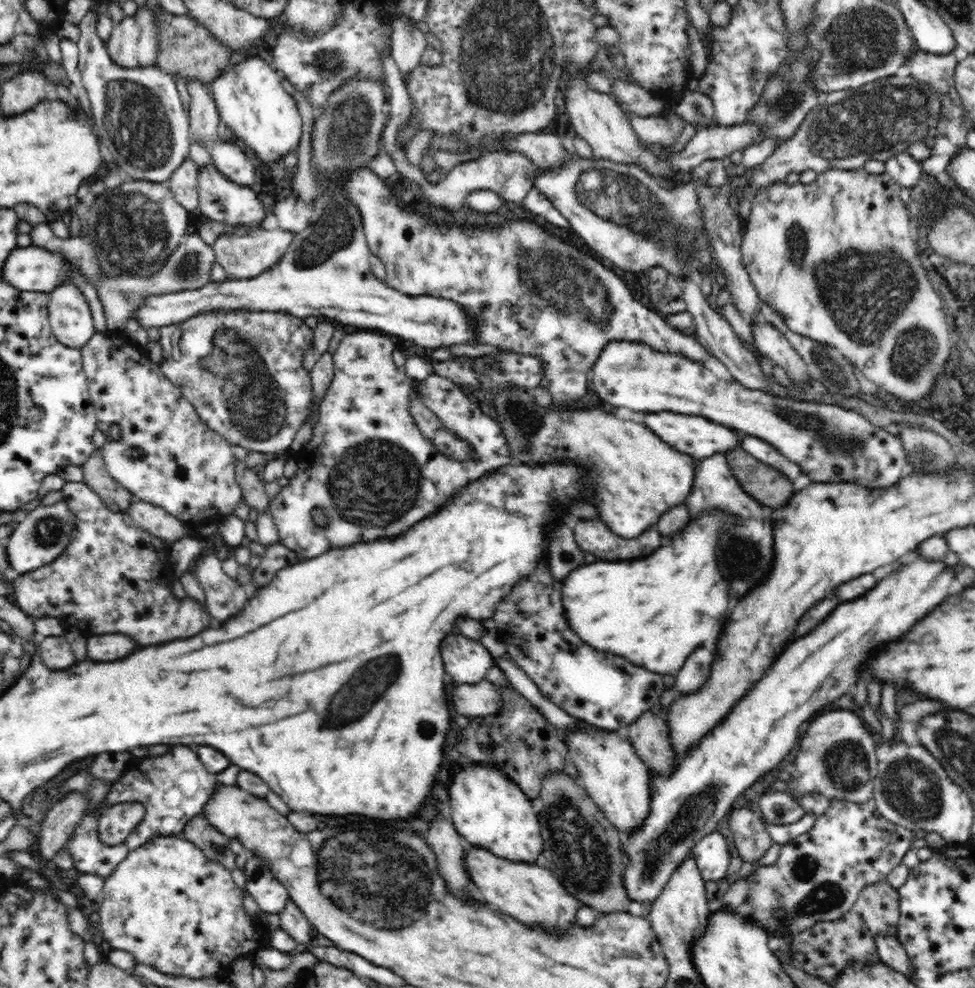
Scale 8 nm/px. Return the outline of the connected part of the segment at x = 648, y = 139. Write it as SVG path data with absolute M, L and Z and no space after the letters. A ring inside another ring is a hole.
M676 114L670 117L627 115L631 127L642 144L659 144L667 148L680 136L686 122Z

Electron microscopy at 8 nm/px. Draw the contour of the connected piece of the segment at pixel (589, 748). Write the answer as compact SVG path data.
M588 724L570 729L563 741L567 746L567 757L577 768L578 783L589 792L609 824L628 835L637 829L649 813L651 784L650 771L631 743L617 731L594 728Z

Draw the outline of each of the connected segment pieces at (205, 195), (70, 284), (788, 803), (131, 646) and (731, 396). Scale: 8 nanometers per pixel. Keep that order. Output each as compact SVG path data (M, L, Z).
M214 163L206 167L197 169L198 185L198 210L208 219L211 219L216 226L248 225L248 227L261 228L262 222L266 218L266 211L256 194L248 186L242 186L230 181L222 175Z
M64 281L51 290L48 312L56 339L68 347L81 350L95 333L87 298L74 281Z
M765 791L757 804L762 819L768 824L792 824L807 814L788 792Z
M120 633L87 636L87 660L112 662L136 651L138 644L133 638Z
M623 341L609 342L604 350L601 352L599 359L591 366L592 369L592 384L594 384L594 390L596 394L614 404L614 406L624 406L624 408L630 408L630 410L638 410L638 412L674 412L680 415L687 416L700 416L712 421L712 423L723 425L724 427L733 429L736 432L740 432L744 436L761 438L762 440L769 442L774 448L776 448L785 458L788 458L790 462L800 467L800 471L806 476L811 478L811 482L848 482L852 484L859 484L868 490L876 490L876 488L888 488L892 484L896 484L898 480L904 477L909 469L908 459L906 459L906 453L904 453L904 446L902 446L901 440L896 436L889 434L883 428L874 426L872 422L868 422L862 414L854 412L854 410L846 410L830 404L814 404L809 401L798 400L790 397L776 397L765 393L761 390L752 390L739 384L738 381L728 382L722 378L716 377L709 369L706 369L704 365L696 360L684 357L684 355L678 355L670 352L660 352L652 349L648 344Z

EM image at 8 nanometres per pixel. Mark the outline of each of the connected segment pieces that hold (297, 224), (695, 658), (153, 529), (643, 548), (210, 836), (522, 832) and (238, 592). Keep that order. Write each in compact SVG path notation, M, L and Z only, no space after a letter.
M298 194L278 201L273 208L277 226L284 231L299 233L308 226L308 218L312 214L311 205L298 197Z
M706 644L702 645L702 648L698 648L698 650L695 650L688 656L687 660L683 662L680 672L676 675L674 686L676 686L677 690L682 694L697 691L699 688L702 688L706 680L710 678L710 672L712 672L711 664L713 663L712 652L710 652L708 648L704 648L704 646L706 646Z
M134 499L126 512L140 529L168 543L180 540L188 534L184 522L155 504Z
M601 519L574 520L572 528L581 550L592 553L602 561L644 558L665 541L656 528L648 528L638 538L622 538L610 531Z
M204 815L193 816L182 830L182 837L200 848L208 859L222 864L230 872L237 867L229 838L210 825Z
M471 764L456 772L449 786L450 816L453 825L466 842L472 846L484 847L496 856L523 864L536 864L543 847L543 837L539 825L539 816L532 807L532 800L524 791L510 780L510 777L492 764Z
M218 553L204 554L190 569L204 589L207 611L221 623L238 614L248 602L242 583L222 571L222 557Z

